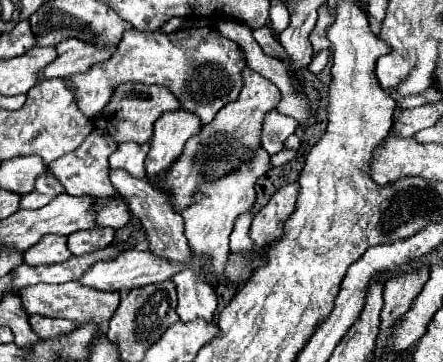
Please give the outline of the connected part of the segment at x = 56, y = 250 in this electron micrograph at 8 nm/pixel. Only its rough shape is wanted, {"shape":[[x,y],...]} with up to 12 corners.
{"shape":[[45,235],[25,251],[27,265],[63,263],[67,237]]}

